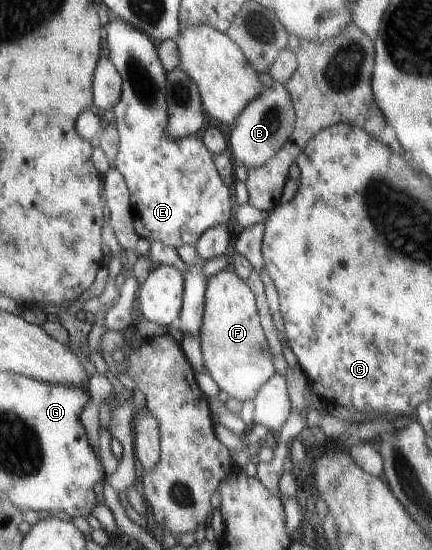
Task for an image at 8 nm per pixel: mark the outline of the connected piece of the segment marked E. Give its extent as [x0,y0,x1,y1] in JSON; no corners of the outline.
[106,18,234,249]

